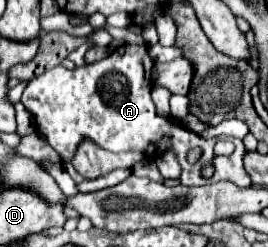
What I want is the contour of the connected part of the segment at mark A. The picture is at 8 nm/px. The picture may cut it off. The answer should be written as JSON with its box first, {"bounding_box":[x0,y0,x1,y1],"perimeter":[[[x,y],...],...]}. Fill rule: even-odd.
{"bounding_box":[22,45,250,187],"perimeter":[[[124,45],[114,49],[108,57],[86,63],[82,67],[66,69],[62,65],[42,73],[40,77],[32,79],[22,93],[22,103],[32,113],[36,131],[42,133],[50,147],[60,155],[74,155],[78,149],[78,135],[80,141],[94,141],[106,151],[120,153],[120,151],[142,151],[146,153],[152,143],[156,143],[156,155],[164,151],[174,151],[178,161],[182,163],[182,185],[204,185],[214,181],[232,181],[238,187],[250,187],[250,175],[244,169],[244,155],[246,147],[242,139],[230,139],[236,149],[232,155],[214,155],[216,139],[200,139],[196,133],[188,131],[186,127],[174,125],[170,119],[160,117],[152,103],[152,79],[146,69],[146,63],[154,63],[148,45]],[[192,147],[200,147],[202,155],[196,163],[188,161],[188,151]],[[214,161],[216,173],[212,179],[204,179],[200,169],[204,163]]]}

